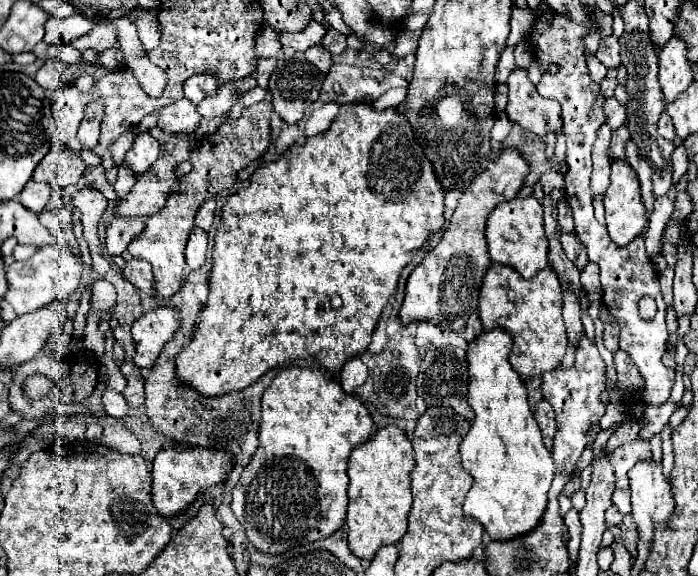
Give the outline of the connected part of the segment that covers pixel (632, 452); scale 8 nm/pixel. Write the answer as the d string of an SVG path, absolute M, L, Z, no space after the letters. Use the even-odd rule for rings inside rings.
M634 441L634 443L622 445L612 453L610 463L614 465L616 489L628 489L628 471L644 459L652 459L650 445L644 441Z

